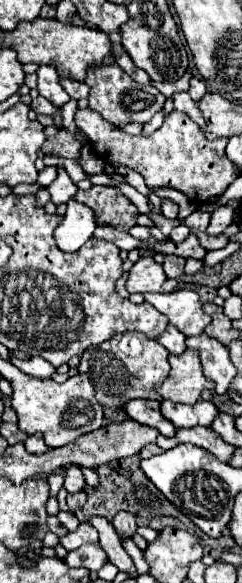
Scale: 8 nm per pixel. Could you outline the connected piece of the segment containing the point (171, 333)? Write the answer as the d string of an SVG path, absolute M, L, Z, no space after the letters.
M173 324L167 326L167 330L157 338L157 342L163 344L171 354L183 354L185 352L185 336Z

